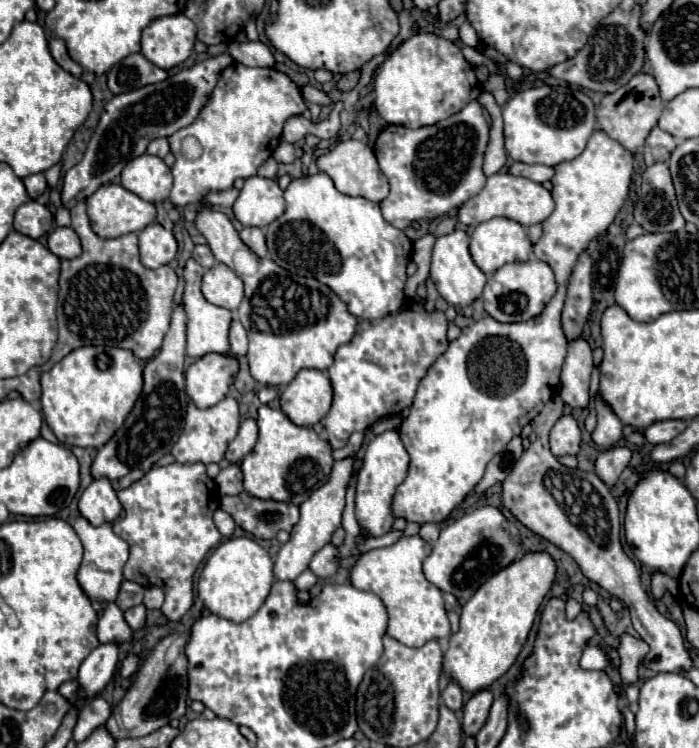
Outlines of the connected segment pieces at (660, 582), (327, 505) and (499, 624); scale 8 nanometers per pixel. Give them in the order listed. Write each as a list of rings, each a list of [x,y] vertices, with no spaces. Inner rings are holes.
[[[650,570],[650,578],[652,578],[652,598],[662,598],[664,592],[674,592],[674,580],[660,572],[660,570]]]
[[[354,456],[336,460],[328,482],[322,488],[314,490],[310,498],[300,504],[300,520],[290,532],[290,540],[280,548],[274,562],[276,580],[296,580],[308,568],[308,562],[312,560],[312,556],[330,542],[330,536],[334,534],[334,530],[342,526],[342,510],[346,506],[346,486],[352,476],[352,468],[354,468]]]
[[[540,550],[526,552],[520,560],[514,560],[488,578],[462,606],[460,630],[450,636],[450,646],[444,654],[448,676],[456,678],[466,692],[478,692],[506,674],[526,644],[538,608],[550,592],[554,578],[556,562],[548,552]]]

